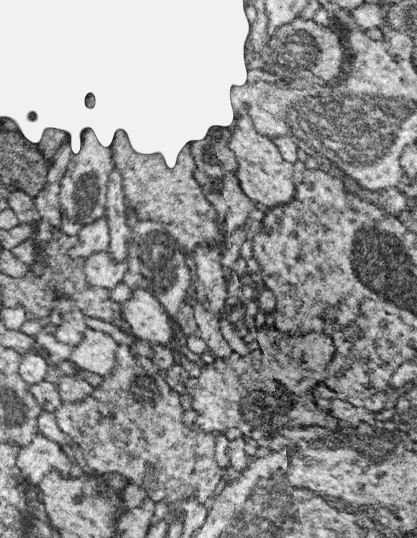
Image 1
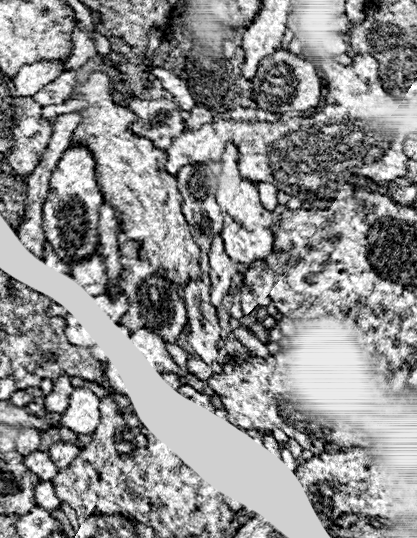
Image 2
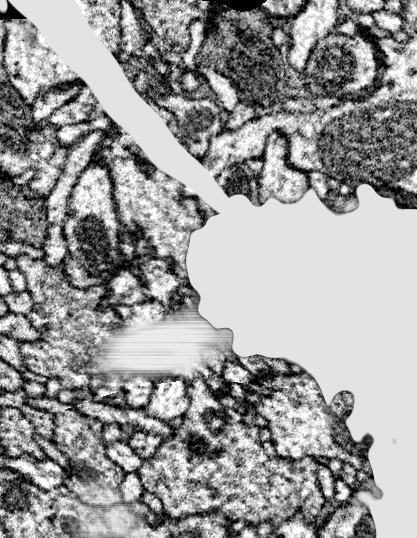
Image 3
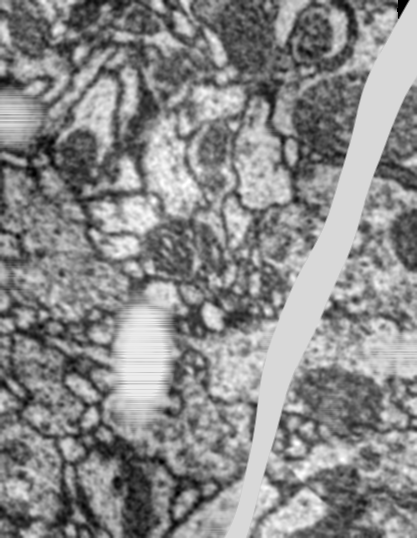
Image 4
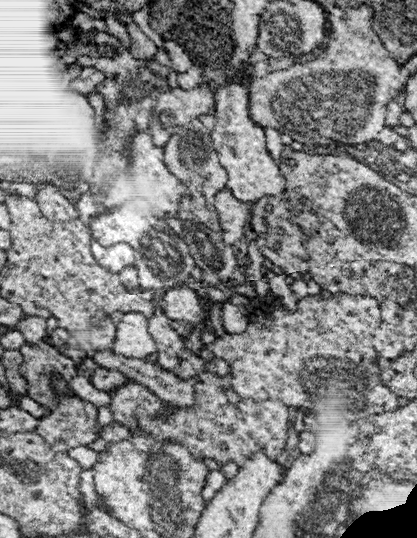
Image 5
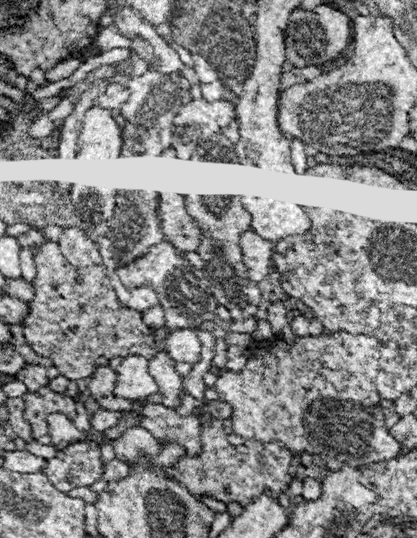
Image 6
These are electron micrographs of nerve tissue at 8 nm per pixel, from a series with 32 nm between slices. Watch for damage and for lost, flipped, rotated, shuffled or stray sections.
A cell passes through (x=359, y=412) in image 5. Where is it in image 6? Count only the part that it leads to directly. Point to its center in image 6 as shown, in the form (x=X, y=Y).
(x=323, y=396)

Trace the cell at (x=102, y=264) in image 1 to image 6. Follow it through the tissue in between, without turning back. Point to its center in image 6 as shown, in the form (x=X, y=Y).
(x=155, y=99)

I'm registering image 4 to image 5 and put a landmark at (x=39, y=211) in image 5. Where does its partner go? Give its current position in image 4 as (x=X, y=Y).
(x=33, y=185)

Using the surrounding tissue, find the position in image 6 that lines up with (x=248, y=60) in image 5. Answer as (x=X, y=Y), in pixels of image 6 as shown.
(x=272, y=72)

